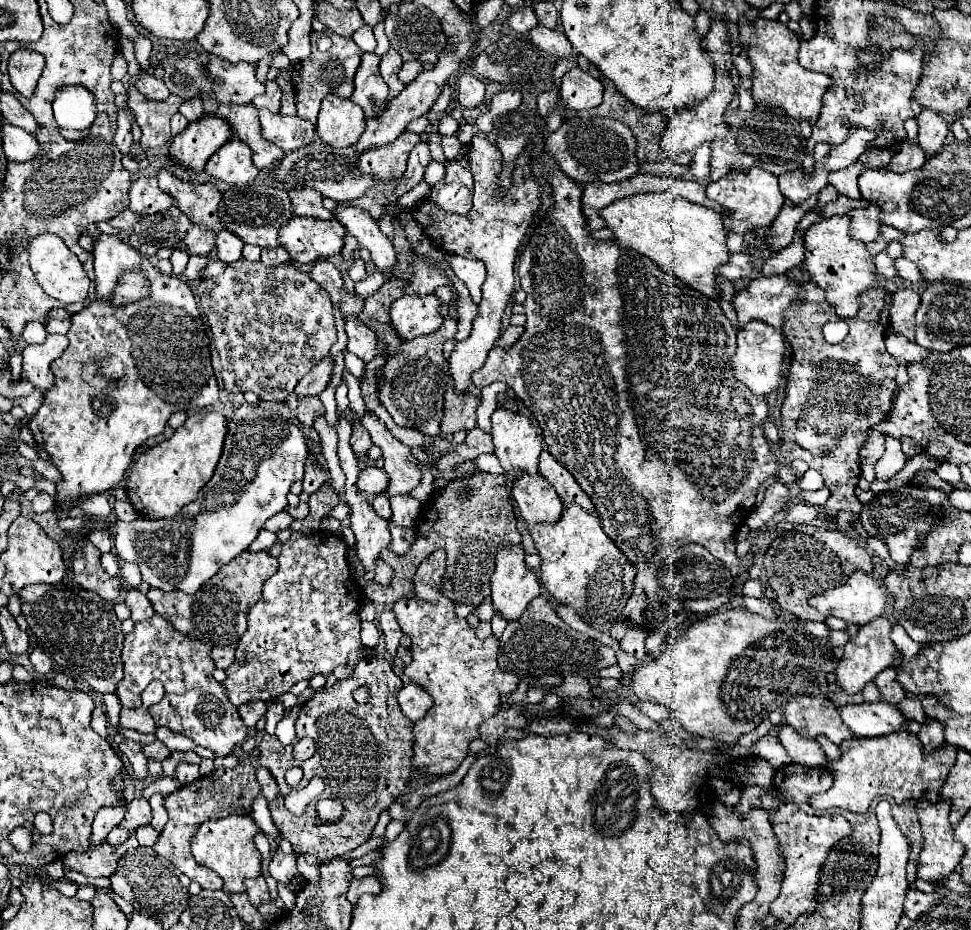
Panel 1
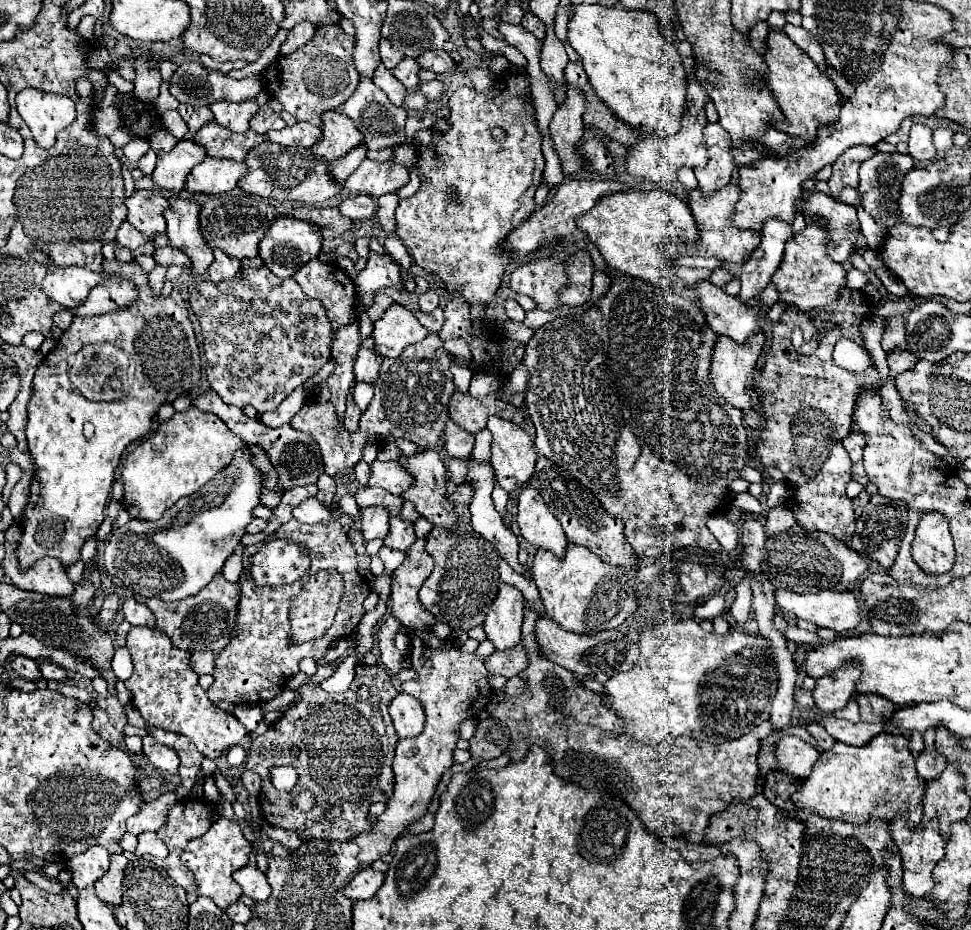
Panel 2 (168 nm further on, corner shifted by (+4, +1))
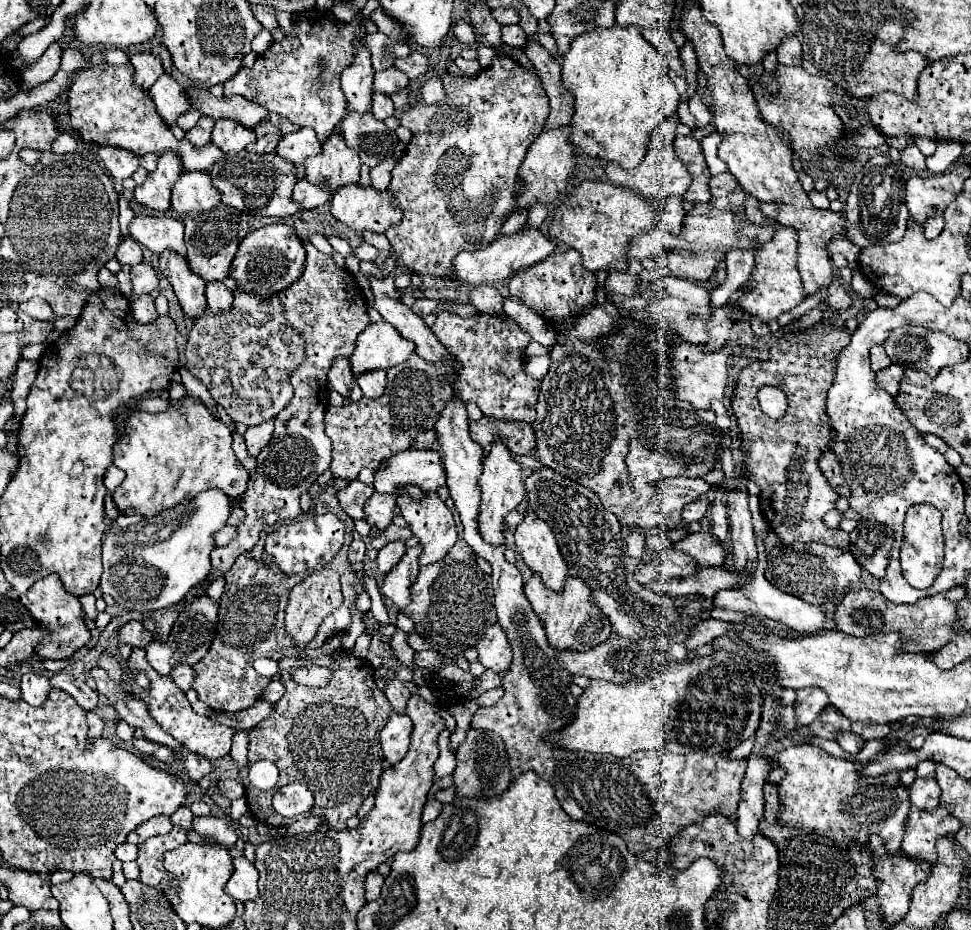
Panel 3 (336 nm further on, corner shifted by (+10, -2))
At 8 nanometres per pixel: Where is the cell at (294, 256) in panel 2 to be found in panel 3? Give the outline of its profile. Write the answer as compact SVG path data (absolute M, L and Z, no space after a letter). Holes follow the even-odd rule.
M269 224L259 230L253 230L239 244L237 258L233 260L231 276L239 286L257 292L257 296L269 296L281 292L289 284L293 284L305 266L305 246L297 234L287 236L287 224Z

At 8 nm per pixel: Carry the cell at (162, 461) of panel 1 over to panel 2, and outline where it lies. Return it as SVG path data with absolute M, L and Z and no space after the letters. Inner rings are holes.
M195 405L175 413L169 421L159 423L157 431L127 455L121 469L125 483L123 509L133 519L159 519L177 499L187 497L209 483L241 449L245 449L243 439L231 433L213 413L205 413Z

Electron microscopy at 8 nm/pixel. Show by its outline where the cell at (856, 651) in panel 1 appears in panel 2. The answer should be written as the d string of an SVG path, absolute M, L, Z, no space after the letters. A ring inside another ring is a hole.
M845 665L833 677L817 679L813 689L813 699L819 711L833 713L843 709L855 691L855 681L859 679L859 669L853 665Z

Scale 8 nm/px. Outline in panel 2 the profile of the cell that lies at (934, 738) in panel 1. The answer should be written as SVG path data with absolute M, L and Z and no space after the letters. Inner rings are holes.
M931 749L931 751L923 751L919 757L917 757L917 773L923 781L933 781L937 779L943 769L945 769L947 761L943 755L937 753L937 749Z

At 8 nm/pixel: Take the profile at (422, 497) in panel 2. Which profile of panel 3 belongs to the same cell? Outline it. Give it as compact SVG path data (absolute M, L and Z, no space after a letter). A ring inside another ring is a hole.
M437 492L425 494L423 500L397 498L397 506L401 508L401 516L407 520L411 532L421 540L421 546L423 546L421 564L425 566L425 564L435 564L435 562L443 560L443 556L457 542L457 526L455 526L451 510L445 506L445 502L439 498L439 494Z

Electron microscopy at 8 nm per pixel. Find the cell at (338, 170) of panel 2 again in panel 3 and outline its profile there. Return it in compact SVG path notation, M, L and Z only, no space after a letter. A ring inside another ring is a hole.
M307 178L299 180L295 184L293 190L293 200L297 200L299 204L303 204L303 208L315 208L321 206L325 202L329 202L333 196L331 188L327 182L319 182L319 184L311 184Z

